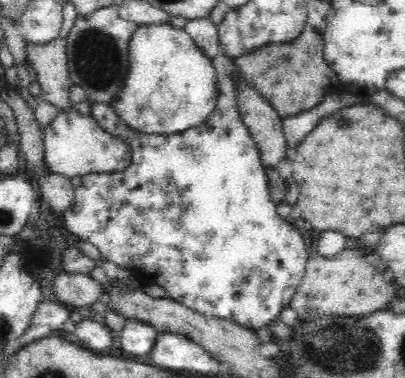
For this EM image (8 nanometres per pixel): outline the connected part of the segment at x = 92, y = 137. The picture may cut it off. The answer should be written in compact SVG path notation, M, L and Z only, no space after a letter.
M73 107L61 111L52 123L48 124L49 136L44 138L47 150L55 146L55 156L45 158L48 171L53 174L73 178L91 173L120 172L130 165L132 160L131 148L119 137L105 132L99 123L84 108Z

